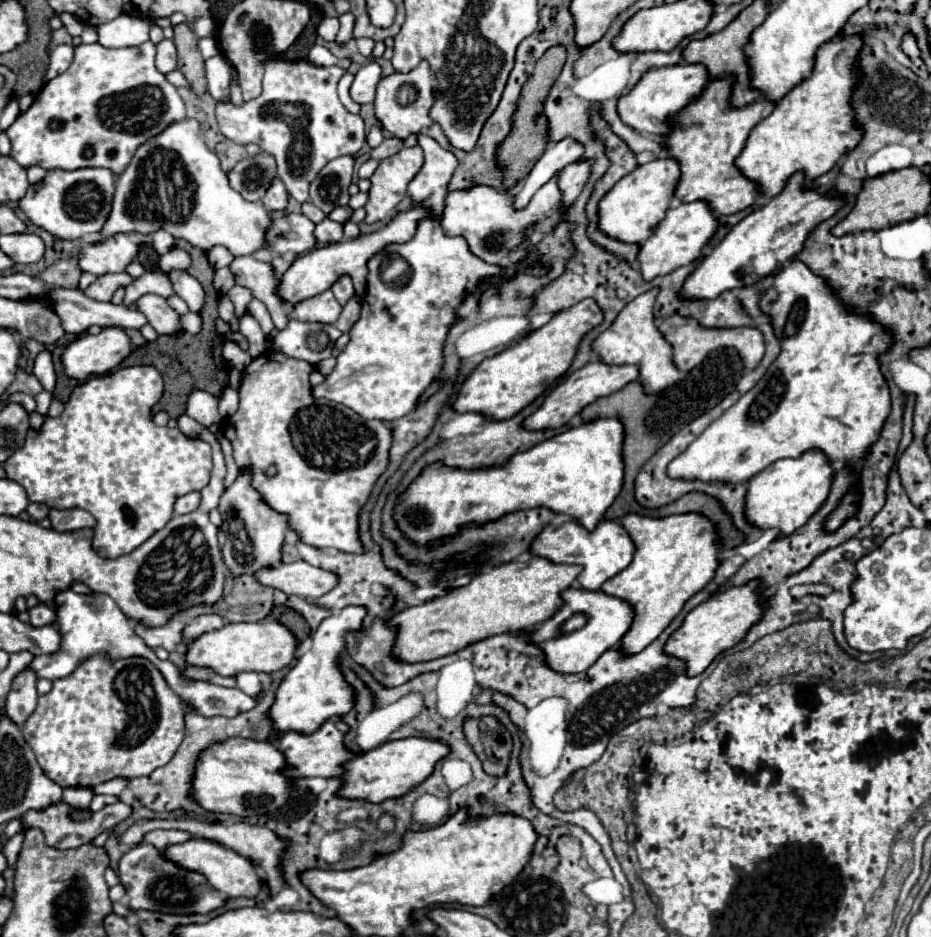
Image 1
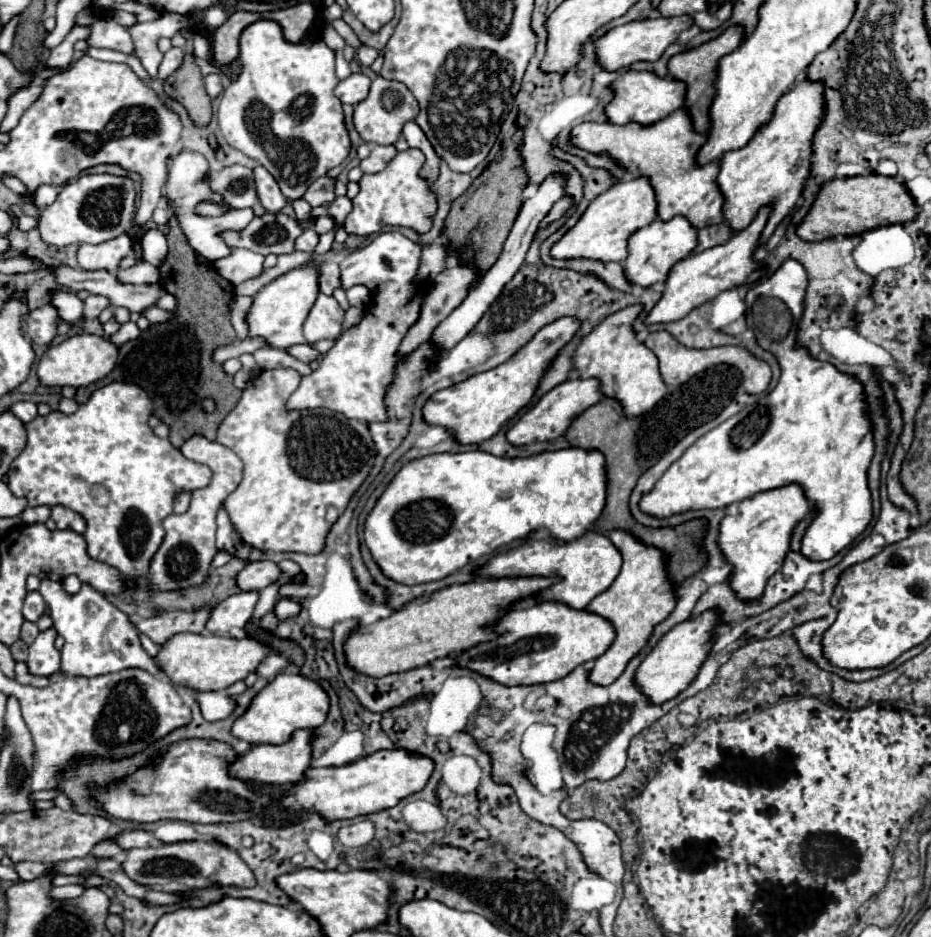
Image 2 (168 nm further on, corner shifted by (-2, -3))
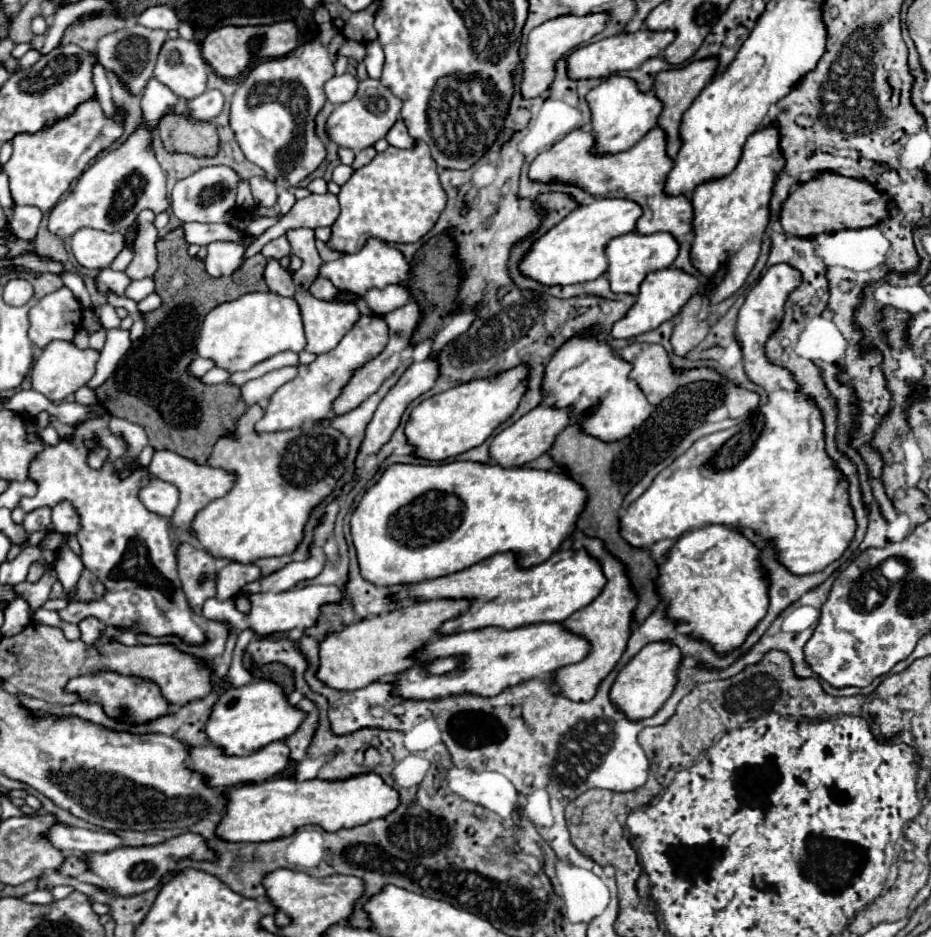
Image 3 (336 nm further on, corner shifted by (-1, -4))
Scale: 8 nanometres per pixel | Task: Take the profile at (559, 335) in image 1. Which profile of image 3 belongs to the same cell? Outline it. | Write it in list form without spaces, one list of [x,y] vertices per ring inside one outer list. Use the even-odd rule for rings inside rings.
[[[516,367],[504,375],[496,375],[496,379],[472,379],[472,383],[464,383],[424,399],[412,409],[404,427],[406,439],[414,447],[412,455],[426,461],[444,461],[482,445],[494,429],[518,409],[526,391],[526,377],[528,367]]]

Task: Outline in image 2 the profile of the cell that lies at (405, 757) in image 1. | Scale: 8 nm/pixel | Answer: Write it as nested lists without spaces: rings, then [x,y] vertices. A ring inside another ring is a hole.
[[[407,748],[379,750],[345,766],[309,768],[305,772],[307,778],[289,788],[281,804],[291,810],[317,810],[329,822],[373,814],[395,806],[399,800],[413,792],[419,792],[427,784],[433,768],[435,762],[429,756],[411,752]]]

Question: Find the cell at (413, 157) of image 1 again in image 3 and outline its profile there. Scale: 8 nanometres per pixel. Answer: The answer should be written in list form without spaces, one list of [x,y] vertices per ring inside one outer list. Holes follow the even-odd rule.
[[[416,141],[412,149],[388,147],[376,153],[370,163],[356,169],[352,177],[340,185],[340,215],[330,227],[332,237],[326,245],[332,251],[348,255],[360,251],[368,239],[396,245],[416,243],[434,227],[446,201],[446,191],[438,179],[438,165],[424,141]]]

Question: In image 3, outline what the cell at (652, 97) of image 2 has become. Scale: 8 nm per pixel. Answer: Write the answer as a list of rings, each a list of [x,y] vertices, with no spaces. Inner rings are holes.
[[[612,75],[590,89],[586,101],[592,111],[594,155],[614,155],[626,151],[628,147],[638,143],[652,127],[658,125],[658,115],[662,111],[662,103],[656,99],[654,93],[640,93],[632,79],[620,75]]]

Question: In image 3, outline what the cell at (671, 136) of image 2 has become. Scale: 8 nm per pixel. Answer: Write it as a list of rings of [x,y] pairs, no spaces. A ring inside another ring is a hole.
[[[660,127],[648,131],[636,145],[616,155],[592,155],[592,133],[576,129],[548,151],[542,151],[530,165],[528,177],[538,183],[572,183],[596,197],[622,197],[642,207],[636,233],[670,233],[680,239],[692,233],[692,203],[686,195],[670,197],[664,193],[664,179],[674,161],[666,155],[666,135]]]

